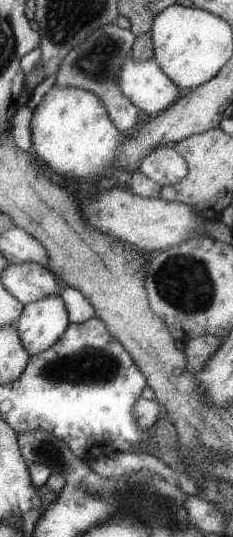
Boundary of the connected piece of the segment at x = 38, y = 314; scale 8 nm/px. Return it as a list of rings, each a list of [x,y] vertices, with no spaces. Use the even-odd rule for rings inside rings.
[[[58,294],[25,305],[17,323],[22,342],[33,357],[54,346],[65,335],[71,320],[65,300]]]

